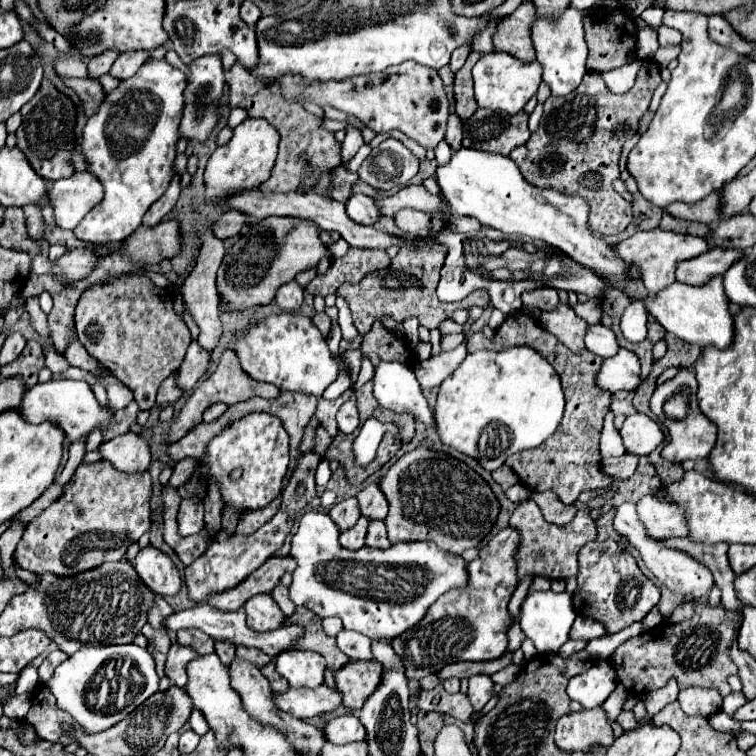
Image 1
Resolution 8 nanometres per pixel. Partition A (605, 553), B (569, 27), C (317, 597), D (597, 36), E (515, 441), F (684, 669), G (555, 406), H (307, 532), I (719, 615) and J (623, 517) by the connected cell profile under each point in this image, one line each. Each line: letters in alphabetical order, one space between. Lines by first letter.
A
B
C H
D
E G
F I
J

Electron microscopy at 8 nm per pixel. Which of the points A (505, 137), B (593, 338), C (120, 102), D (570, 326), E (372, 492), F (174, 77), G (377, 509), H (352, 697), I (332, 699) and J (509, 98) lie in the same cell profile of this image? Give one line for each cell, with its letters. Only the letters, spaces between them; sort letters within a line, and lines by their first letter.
A
B
C F
D
E G
H
I
J

